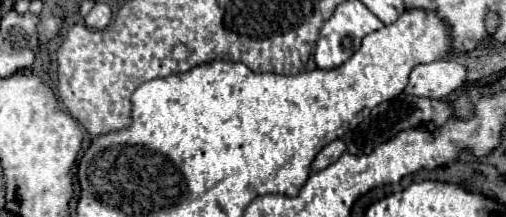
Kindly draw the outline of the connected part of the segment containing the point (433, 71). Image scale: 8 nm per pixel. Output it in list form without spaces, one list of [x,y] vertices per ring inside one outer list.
[[[439,59],[427,65],[417,65],[411,75],[405,91],[417,97],[443,99],[455,93],[467,79],[467,67],[455,61]]]

